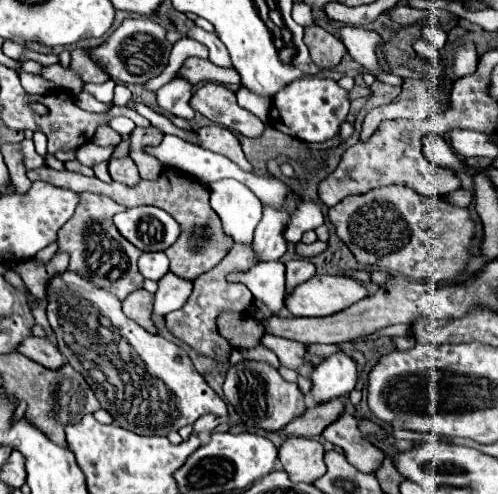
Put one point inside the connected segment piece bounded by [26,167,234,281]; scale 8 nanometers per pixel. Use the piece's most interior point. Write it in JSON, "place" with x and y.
{"place":[202,243]}

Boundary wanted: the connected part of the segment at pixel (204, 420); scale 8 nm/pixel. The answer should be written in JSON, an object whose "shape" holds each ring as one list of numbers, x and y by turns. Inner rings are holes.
{"shape":[[204,415,194,423,194,433,196,435,204,435,204,433,208,435,218,423,220,423,220,419,216,415]]}

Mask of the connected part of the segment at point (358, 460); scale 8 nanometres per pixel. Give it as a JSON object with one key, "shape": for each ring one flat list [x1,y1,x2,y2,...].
{"shape":[[342,413,334,423,330,423,322,431,322,437,340,447,360,471,376,471,384,459,382,451,376,445,362,439,356,419,348,413]]}

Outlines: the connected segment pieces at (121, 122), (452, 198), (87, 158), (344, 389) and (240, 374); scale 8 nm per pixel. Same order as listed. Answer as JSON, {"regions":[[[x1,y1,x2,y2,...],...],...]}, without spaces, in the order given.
{"regions":[[[116,117,116,119,112,119,108,125,110,125,114,131,118,131,122,137,130,137,130,133,136,129,136,125,134,125,130,119,126,119,126,117]],[[456,189,456,191,446,195,446,201,456,205,456,207,468,207,470,201,472,201,472,193,466,191,466,189]],[[88,143,88,145,82,145,82,147,76,151,76,159,78,159,82,165,94,167,96,163,106,161,112,151,114,151,112,147,98,147,98,145,94,145,94,143]],[[338,351,326,357,312,371,312,395,316,403,348,395,356,387,356,379,358,379,356,361,348,353]],[[242,361,238,365,232,365,226,373,222,389,224,397,246,425,256,425,268,431,282,429,288,421,292,421,306,409,298,385,284,381,274,367,262,361]]]}

